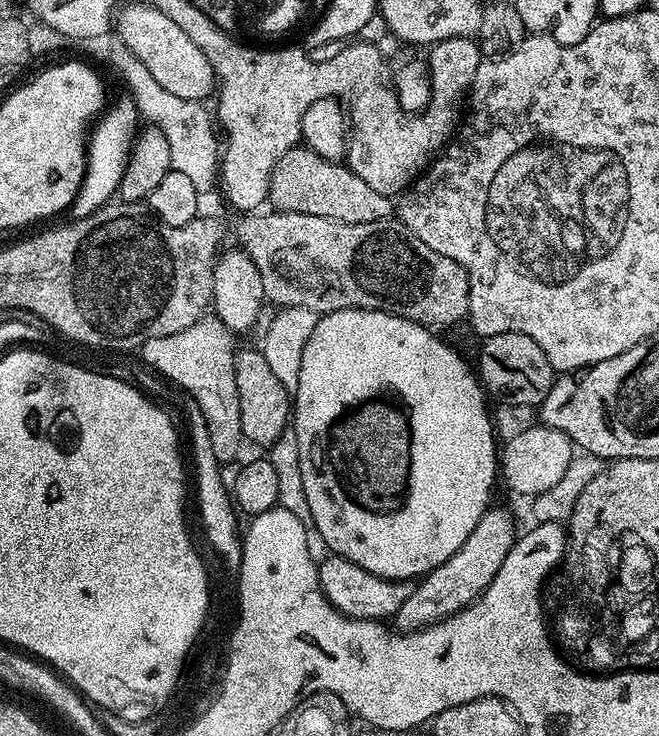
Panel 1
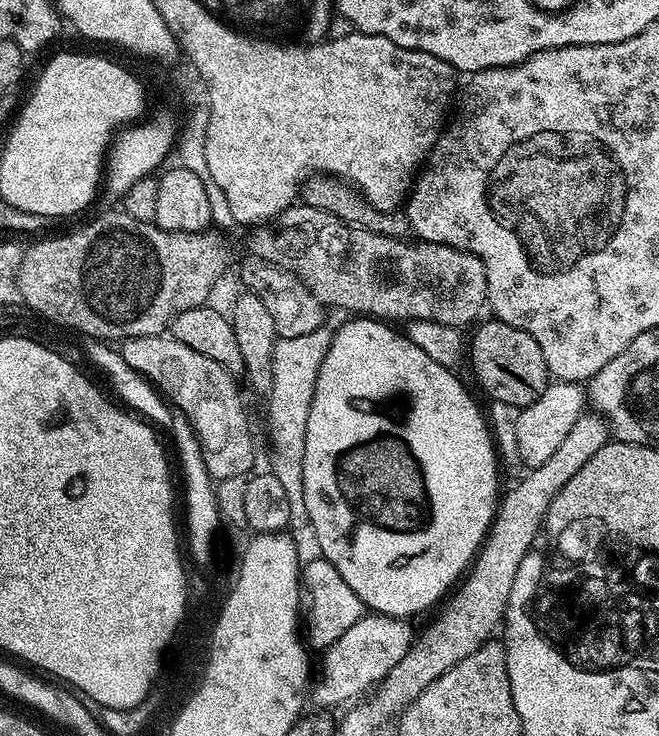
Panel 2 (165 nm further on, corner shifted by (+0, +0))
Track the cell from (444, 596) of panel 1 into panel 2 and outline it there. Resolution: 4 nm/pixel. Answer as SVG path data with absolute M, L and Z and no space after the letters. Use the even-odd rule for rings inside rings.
M373 612L354 622L354 626L350 626L350 630L346 630L346 634L342 634L342 638L338 638L338 642L331 644L323 653L320 681L317 684L315 681L310 688L313 702L320 707L317 709L330 710L326 708L336 708L344 703L347 705L375 689L386 678L386 674L390 674L390 670L394 670L394 666L402 662L406 650L410 650L414 631L408 624L411 623L407 619Z

